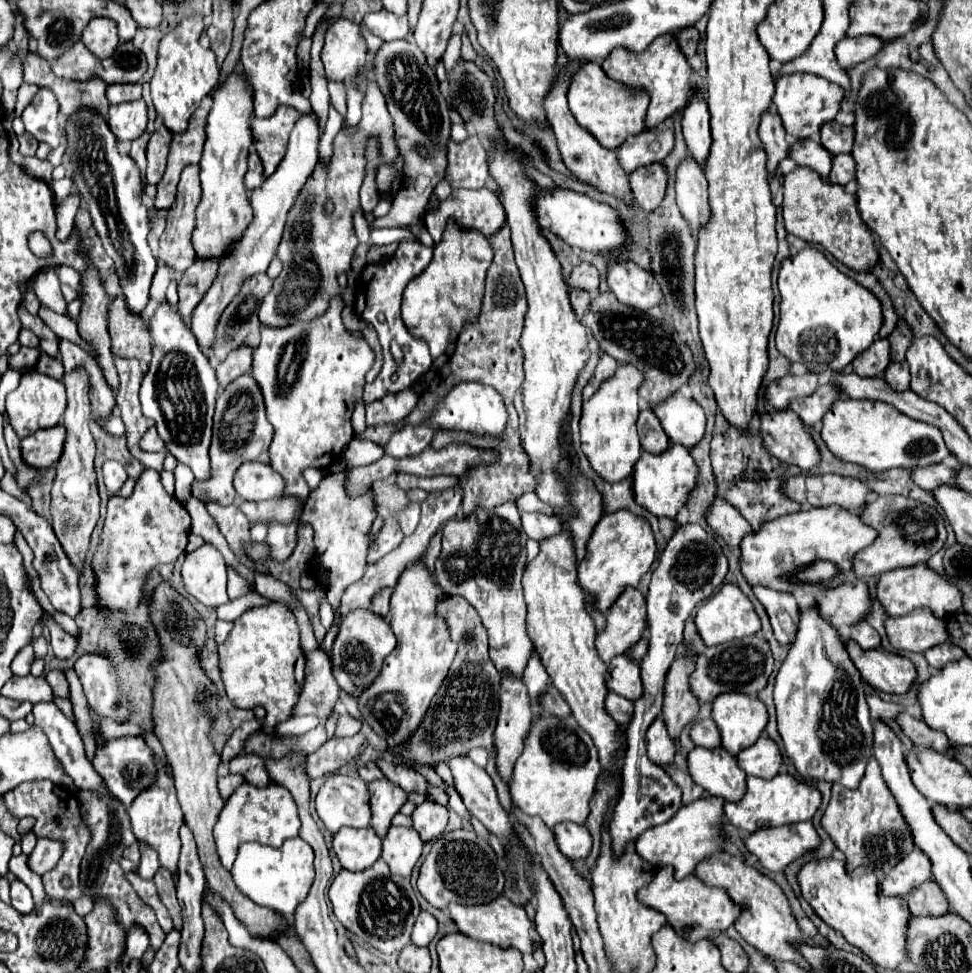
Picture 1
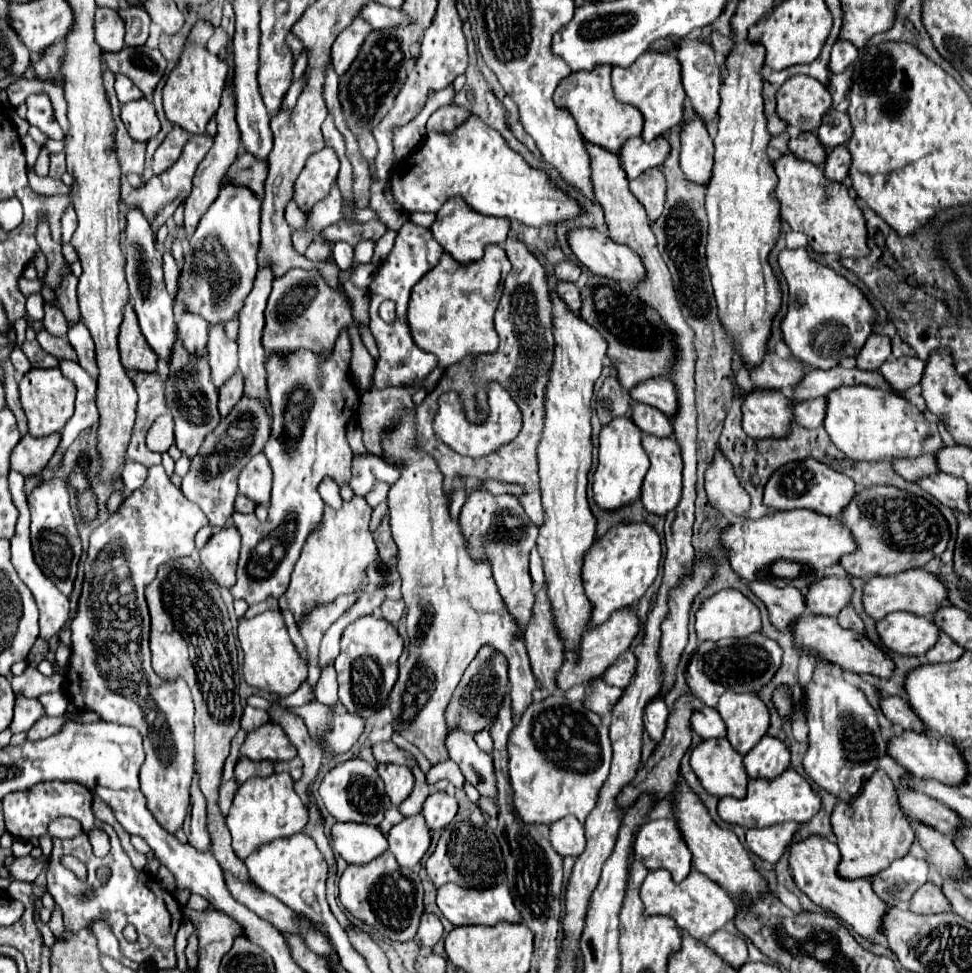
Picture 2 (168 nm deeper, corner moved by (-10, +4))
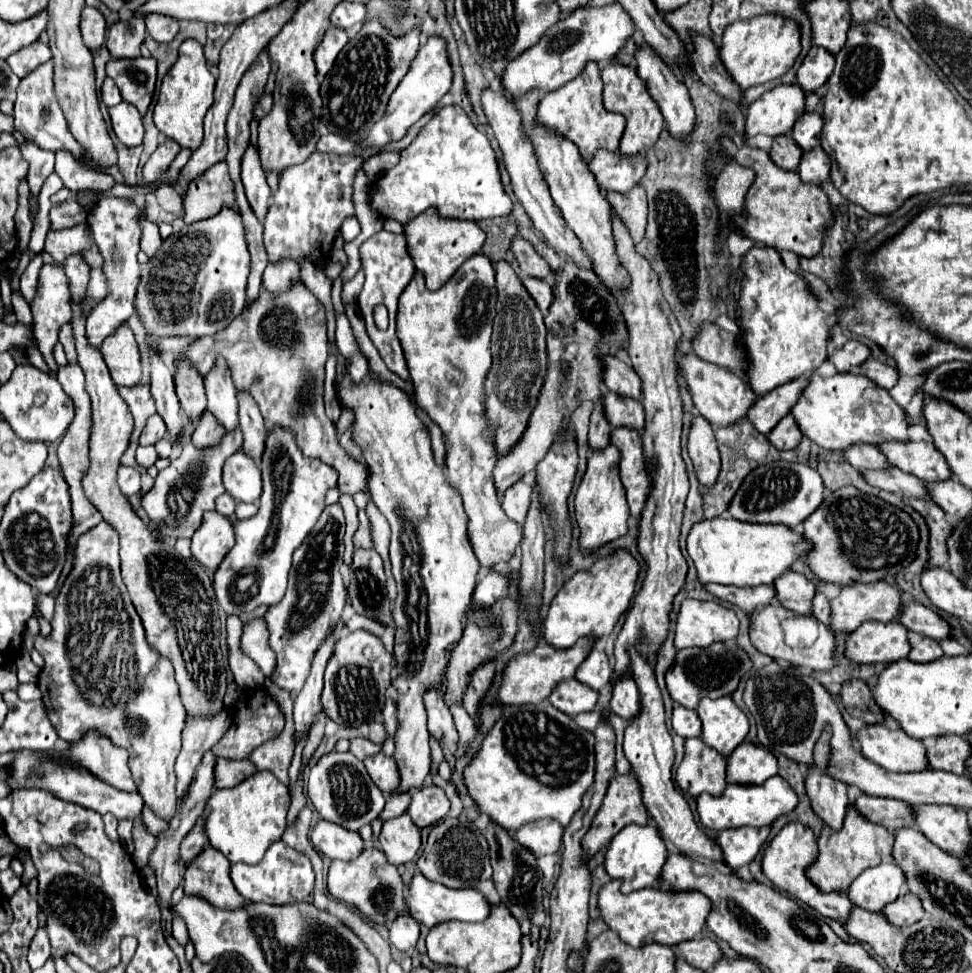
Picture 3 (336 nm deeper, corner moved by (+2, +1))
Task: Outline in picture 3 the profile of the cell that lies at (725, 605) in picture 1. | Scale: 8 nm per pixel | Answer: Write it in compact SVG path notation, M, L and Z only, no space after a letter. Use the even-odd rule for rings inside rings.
M683 600L677 620L675 620L675 648L683 650L687 646L707 648L713 642L723 642L735 638L739 630L739 620L733 610L717 602Z

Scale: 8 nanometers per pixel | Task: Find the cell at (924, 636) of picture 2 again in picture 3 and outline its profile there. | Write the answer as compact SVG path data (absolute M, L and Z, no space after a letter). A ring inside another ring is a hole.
M863 622L845 640L845 658L857 664L889 664L907 658L907 630L895 622Z

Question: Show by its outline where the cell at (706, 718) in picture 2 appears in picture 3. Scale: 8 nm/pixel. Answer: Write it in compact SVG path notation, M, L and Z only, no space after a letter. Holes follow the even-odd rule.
M675 706L671 724L673 724L673 730L683 738L695 738L695 736L701 734L701 720L697 718L695 710Z

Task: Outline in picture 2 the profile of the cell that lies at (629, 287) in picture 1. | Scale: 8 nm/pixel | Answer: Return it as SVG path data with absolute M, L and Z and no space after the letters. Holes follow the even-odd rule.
M577 229L573 233L569 233L569 245L573 249L573 253L577 255L577 259L595 275L603 275L609 277L613 281L627 281L633 287L637 287L639 283L643 283L647 279L647 271L645 265L641 261L641 257L627 245L613 241L605 231L591 231L591 229Z

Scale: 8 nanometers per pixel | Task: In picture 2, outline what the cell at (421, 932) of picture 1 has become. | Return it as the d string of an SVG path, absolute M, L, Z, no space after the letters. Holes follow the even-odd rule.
M425 913L421 917L421 925L419 925L419 931L415 935L415 943L419 947L427 947L427 949L433 949L433 945L441 939L443 935L443 925L441 925L441 919L437 915L431 915L431 913Z

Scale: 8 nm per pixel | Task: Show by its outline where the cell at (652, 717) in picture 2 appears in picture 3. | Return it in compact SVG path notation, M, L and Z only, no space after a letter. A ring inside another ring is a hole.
M623 674L621 678L611 682L613 686L613 698L611 698L611 710L615 714L621 714L621 718L635 718L635 714L641 710L641 702L639 702L639 692L635 682L631 680L631 676Z

